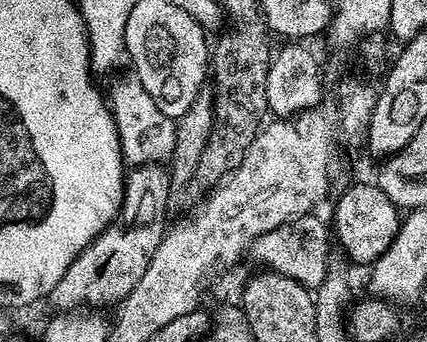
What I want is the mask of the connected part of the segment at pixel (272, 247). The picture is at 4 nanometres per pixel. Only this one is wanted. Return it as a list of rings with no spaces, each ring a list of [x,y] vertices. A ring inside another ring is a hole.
[[[313,213],[301,215],[291,221],[280,224],[276,228],[272,228],[270,232],[264,232],[254,241],[252,247],[252,255],[267,270],[274,270],[277,274],[288,276],[292,280],[296,280],[300,285],[307,288],[316,288],[323,280],[331,265],[330,259],[330,242],[332,246],[332,238],[328,233],[328,226],[321,222],[320,219],[314,218]]]

